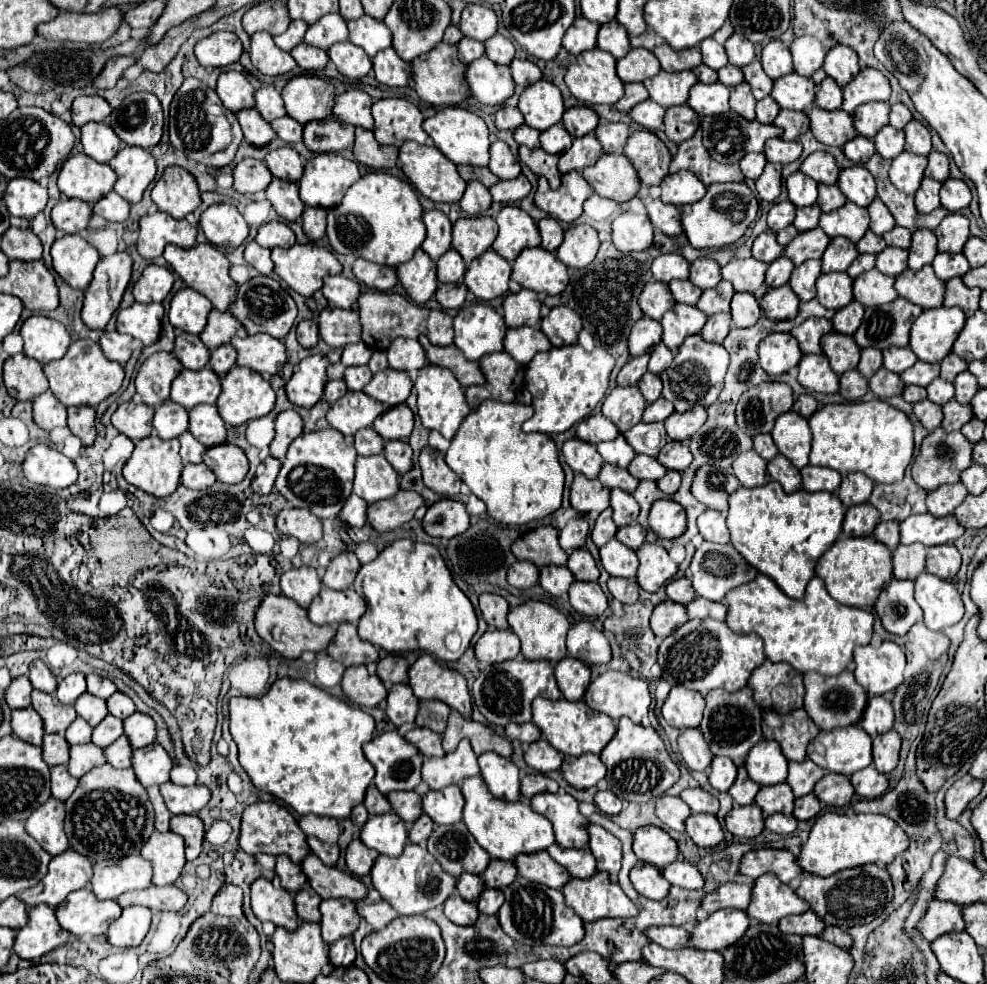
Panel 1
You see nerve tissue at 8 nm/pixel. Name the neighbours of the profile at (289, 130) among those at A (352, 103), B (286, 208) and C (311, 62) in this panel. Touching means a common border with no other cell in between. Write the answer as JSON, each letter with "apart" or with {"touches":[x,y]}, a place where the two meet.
{"A":"apart","B":"apart","C":"apart"}

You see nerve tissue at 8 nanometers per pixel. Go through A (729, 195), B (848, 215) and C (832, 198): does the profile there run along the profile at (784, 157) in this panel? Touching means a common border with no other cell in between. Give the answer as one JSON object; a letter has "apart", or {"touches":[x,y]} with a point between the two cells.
{"A":"apart","B":"apart","C":"apart"}

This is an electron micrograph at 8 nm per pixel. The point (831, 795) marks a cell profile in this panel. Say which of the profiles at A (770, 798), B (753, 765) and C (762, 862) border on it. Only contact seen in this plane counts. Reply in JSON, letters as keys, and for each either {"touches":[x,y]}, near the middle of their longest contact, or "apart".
{"A":"apart","B":"apart","C":"apart"}

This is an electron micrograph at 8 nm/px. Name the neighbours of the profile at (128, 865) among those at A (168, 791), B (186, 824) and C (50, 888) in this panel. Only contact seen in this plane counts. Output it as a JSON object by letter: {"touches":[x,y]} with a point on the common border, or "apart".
{"A":"apart","B":"apart","C":{"touches":[92,875]}}

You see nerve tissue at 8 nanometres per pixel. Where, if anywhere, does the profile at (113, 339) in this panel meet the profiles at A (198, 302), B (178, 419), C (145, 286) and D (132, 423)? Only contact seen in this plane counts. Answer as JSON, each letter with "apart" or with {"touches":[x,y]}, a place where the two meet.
{"A":"apart","B":"apart","C":"apart","D":"apart"}

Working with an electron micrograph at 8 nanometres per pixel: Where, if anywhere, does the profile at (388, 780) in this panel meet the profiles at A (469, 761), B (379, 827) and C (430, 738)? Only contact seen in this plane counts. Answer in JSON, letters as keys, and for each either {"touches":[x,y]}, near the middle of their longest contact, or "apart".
{"A":{"touches":[421,769]},"B":"apart","C":{"touches":[414,745]}}

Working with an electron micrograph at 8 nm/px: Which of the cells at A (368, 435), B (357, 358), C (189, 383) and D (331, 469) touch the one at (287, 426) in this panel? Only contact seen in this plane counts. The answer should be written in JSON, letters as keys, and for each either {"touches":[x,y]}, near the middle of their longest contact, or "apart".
{"A":"apart","B":"apart","C":"apart","D":{"touches":[289,446]}}

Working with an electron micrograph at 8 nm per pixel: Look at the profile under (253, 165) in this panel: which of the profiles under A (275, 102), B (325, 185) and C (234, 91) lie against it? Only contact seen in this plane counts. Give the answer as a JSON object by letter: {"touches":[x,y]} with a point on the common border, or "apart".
{"A":"apart","B":"apart","C":"apart"}

